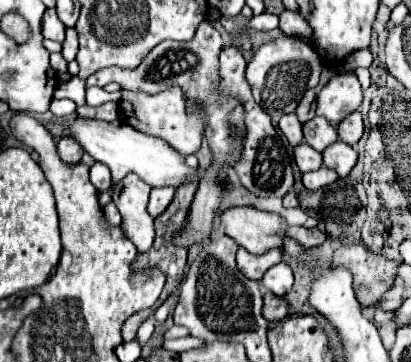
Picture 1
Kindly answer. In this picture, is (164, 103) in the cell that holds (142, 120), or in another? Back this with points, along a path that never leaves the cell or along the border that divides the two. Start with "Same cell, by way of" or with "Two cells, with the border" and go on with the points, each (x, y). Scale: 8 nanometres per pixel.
Same cell, by way of (150, 107)

